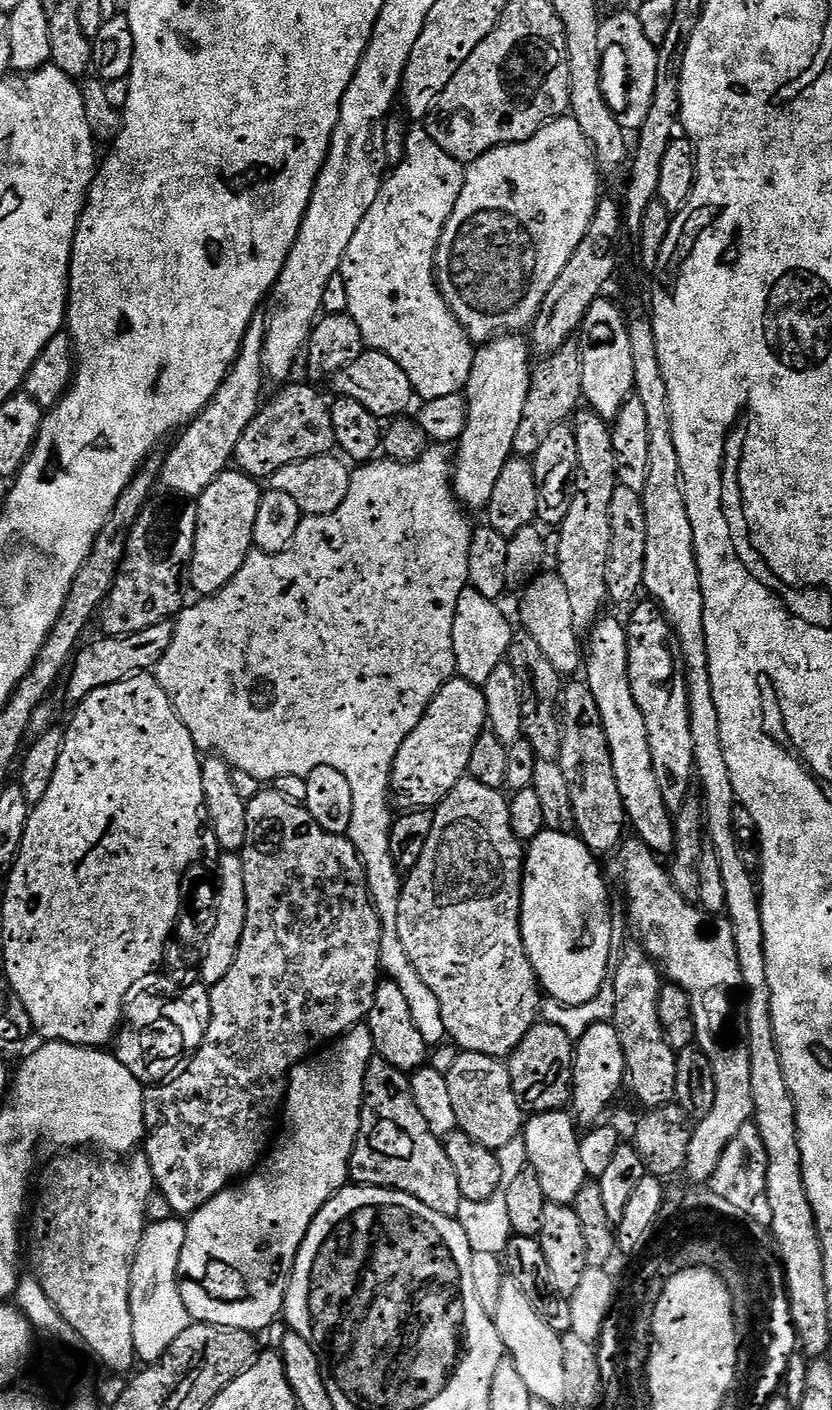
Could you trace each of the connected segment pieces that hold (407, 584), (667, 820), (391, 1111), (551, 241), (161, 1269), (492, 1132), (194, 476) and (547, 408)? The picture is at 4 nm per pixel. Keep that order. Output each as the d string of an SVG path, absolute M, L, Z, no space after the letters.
M433 443L414 462L398 462L387 458L377 458L369 463L361 464L352 472L350 490L338 506L325 516L304 516L298 530L294 534L294 542L284 552L261 552L253 550L248 553L246 562L242 562L242 570L234 574L234 578L220 592L212 596L197 599L197 604L189 603L175 617L172 629L172 641L156 664L154 675L157 682L166 690L178 718L190 730L192 740L197 749L204 754L215 754L225 764L231 766L237 773L245 772L252 780L268 780L275 782L278 778L291 776L308 777L318 766L334 766L342 774L346 774L346 782L350 782L352 795L352 817L347 830L347 837L352 841L357 854L364 862L364 870L368 881L368 891L372 903L380 916L384 929L384 937L380 940L380 966L395 984L406 994L406 1002L410 1002L410 1014L429 1046L436 1046L446 1033L442 1022L442 1010L438 998L422 982L422 978L414 970L410 958L402 950L402 942L398 938L396 923L398 922L398 902L402 876L396 867L390 850L392 837L392 822L394 819L393 805L390 803L390 785L392 782L392 767L398 750L402 750L402 742L418 726L424 711L438 694L438 690L447 680L457 675L456 659L454 658L454 614L456 603L468 584L468 555L470 542L474 531L464 515L465 509L459 500L452 495L452 474L454 468L450 463L450 452L443 444Z
M605 615L596 621L590 629L592 637L586 649L586 683L598 702L600 722L610 746L615 780L622 794L625 815L637 830L637 837L654 853L668 855L675 849L675 825L670 811L665 805L657 774L650 754L650 742L646 734L646 722L634 694L630 690L628 677L628 630L614 617Z
M373 1058L366 1070L360 1129L348 1174L352 1184L405 1192L443 1216L455 1217L462 1201L454 1166L450 1166L441 1137L426 1126L412 1098L409 1077L379 1058Z
M571 118L550 120L521 144L503 144L501 148L490 150L486 155L479 156L477 160L467 165L462 194L450 214L448 224L444 227L444 233L440 235L440 245L436 247L435 271L440 273L448 268L448 285L445 283L442 288L444 298L448 301L448 307L451 308L452 313L456 315L457 320L474 342L487 342L505 334L523 333L536 321L536 316L540 313L540 307L550 286L554 286L554 282L558 282L558 274L566 270L566 262L570 262L574 250L578 250L578 242L582 242L594 218L596 206L602 199L600 179L602 178L596 166L596 153L592 150L592 143L588 141L586 134L582 134L582 128L578 126L578 122Z
M183 1219L157 1220L144 1229L144 1237L138 1246L136 1263L132 1265L132 1338L136 1360L155 1362L161 1360L166 1350L186 1331L190 1317L180 1293L180 1255L186 1242L186 1224Z
M461 1051L447 1069L449 1087L457 1127L469 1138L497 1152L523 1131L524 1112L517 1102L507 1065L497 1057Z
M257 318L248 327L248 332L244 335L244 343L240 346L240 354L232 364L228 376L218 386L214 398L200 411L175 437L176 445L168 452L168 457L163 457L160 466L161 485L165 484L172 492L177 492L180 496L192 496L199 498L214 482L233 463L238 438L250 426L257 412L262 407L260 391L266 385L264 374L264 330L266 324L263 319Z
M565 346L553 356L541 359L532 369L530 390L526 406L522 409L522 422L518 422L518 434L514 434L513 453L520 458L535 457L550 430L565 423L577 411L576 403L581 403L581 400L582 362L579 347Z

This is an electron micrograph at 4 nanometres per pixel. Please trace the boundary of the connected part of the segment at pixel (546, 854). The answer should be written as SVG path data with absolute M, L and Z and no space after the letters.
M543 830L526 848L520 937L541 989L565 1006L593 1003L603 988L605 991L613 963L612 912L608 909L606 876L596 860L579 835L567 831Z

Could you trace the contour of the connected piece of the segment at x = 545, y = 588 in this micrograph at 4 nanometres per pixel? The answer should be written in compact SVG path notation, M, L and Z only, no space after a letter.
M552 572L552 574L541 573L530 581L528 586L523 589L523 598L520 604L520 618L523 624L526 626L525 631L538 642L542 648L542 652L546 654L556 670L560 672L562 676L575 675L574 673L580 666L582 666L584 656L580 651L578 652L578 630L573 624L573 610L570 607L570 596L566 591L565 583L562 582L559 573Z

